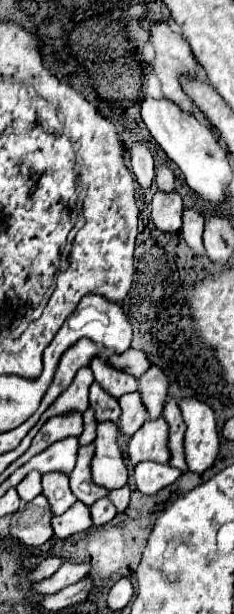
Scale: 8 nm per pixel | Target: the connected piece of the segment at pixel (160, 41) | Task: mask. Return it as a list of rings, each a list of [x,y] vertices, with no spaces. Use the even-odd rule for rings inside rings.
[[[156,22],[150,26],[148,42],[154,46],[152,68],[162,84],[164,96],[180,104],[180,108],[186,108],[186,112],[198,116],[200,112],[192,108],[192,102],[188,100],[188,96],[184,96],[184,90],[180,88],[178,80],[180,72],[192,72],[194,76],[202,74],[202,68],[200,64],[196,64],[196,58],[192,56],[188,42],[180,36],[178,30],[168,26],[166,22]]]

